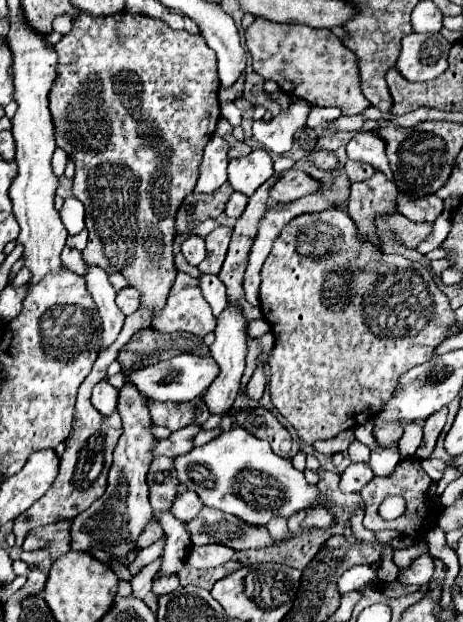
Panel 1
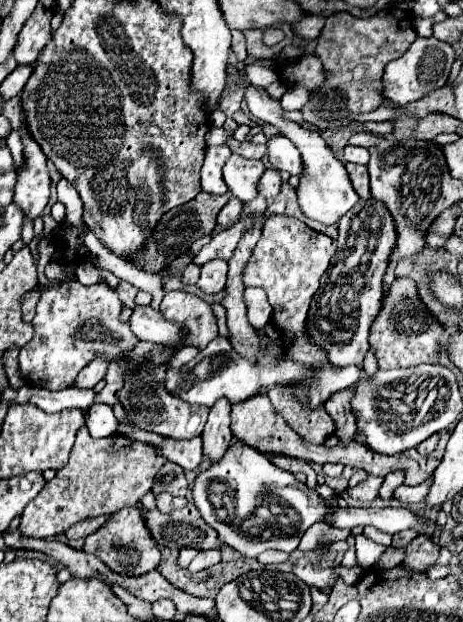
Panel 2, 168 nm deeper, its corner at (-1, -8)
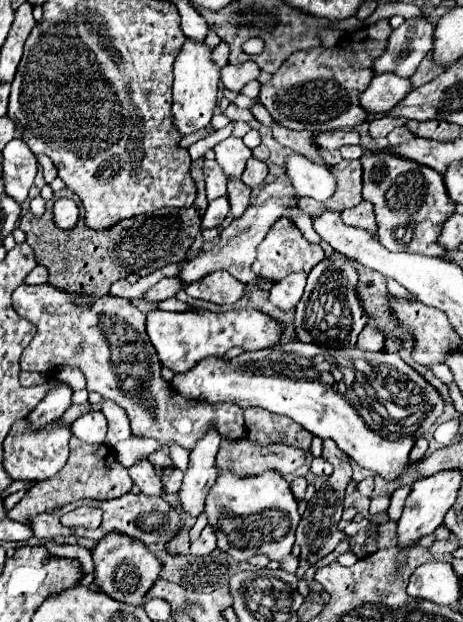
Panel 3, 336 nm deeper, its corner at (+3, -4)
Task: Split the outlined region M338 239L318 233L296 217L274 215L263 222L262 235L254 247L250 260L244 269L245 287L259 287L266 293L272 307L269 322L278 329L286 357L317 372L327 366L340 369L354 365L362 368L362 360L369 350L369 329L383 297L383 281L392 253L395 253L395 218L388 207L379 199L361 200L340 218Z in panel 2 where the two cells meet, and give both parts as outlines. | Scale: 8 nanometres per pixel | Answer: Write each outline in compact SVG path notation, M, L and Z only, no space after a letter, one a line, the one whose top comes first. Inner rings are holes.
M379 199L361 200L349 209L340 218L338 233L338 246L335 256L332 257L330 266L322 274L319 288L312 297L310 310L307 317L308 334L312 341L327 349L331 366L340 369L354 365L362 368L362 360L369 350L369 329L373 318L376 318L377 310L380 310L381 297L383 297L383 281L392 253L395 253L396 241L399 234L396 232L395 218L388 211L388 207Z
M272 214L267 218L263 222L261 234L244 269L245 287L259 287L266 293L268 304L273 310L269 322L278 329L286 357L293 364L299 364L312 372L331 366L327 349L317 345L312 341L311 334L308 334L307 317L320 278L336 254L338 240L314 231L296 217L282 214Z

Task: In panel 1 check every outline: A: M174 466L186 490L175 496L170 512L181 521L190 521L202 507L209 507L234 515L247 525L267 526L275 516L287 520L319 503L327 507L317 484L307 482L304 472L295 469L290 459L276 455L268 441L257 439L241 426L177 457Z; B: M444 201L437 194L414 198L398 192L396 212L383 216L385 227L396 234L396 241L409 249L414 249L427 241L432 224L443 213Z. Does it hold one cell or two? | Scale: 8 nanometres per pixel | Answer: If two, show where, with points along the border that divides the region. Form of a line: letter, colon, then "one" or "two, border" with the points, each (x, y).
A: two, border (186, 489), (188, 488), (193, 491), (204, 506)
B: two, border (396, 212), (400, 212), (413, 221), (426, 221), (431, 224)

